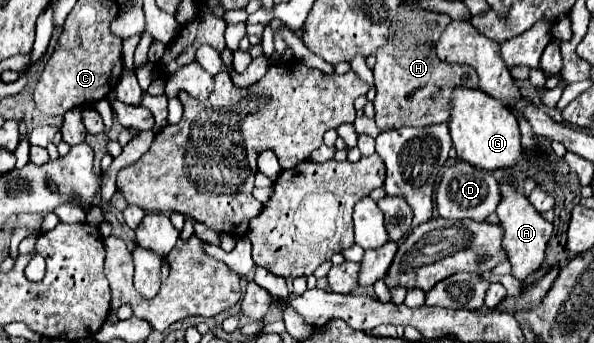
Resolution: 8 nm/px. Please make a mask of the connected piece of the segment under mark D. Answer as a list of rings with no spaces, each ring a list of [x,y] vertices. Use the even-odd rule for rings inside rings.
[[[457,162],[449,168],[443,170],[439,188],[435,192],[435,204],[437,204],[437,212],[441,218],[449,218],[449,220],[461,220],[461,218],[473,218],[477,222],[487,220],[489,214],[495,212],[497,204],[499,204],[499,184],[497,180],[471,164],[465,162]]]

